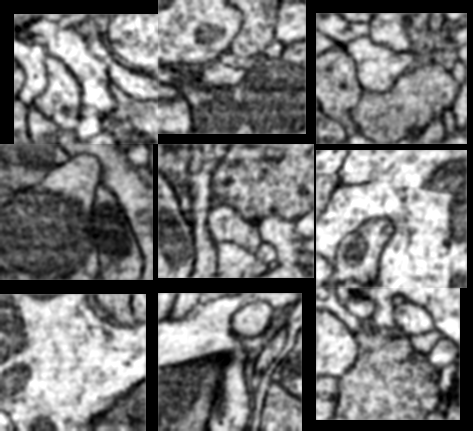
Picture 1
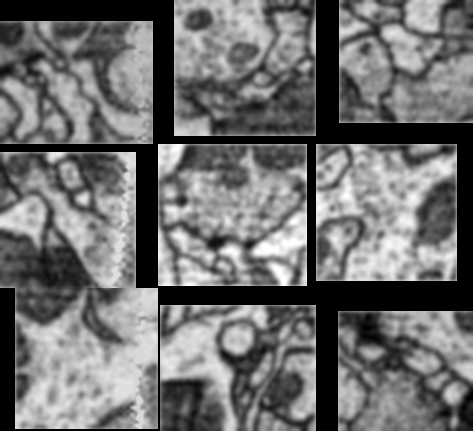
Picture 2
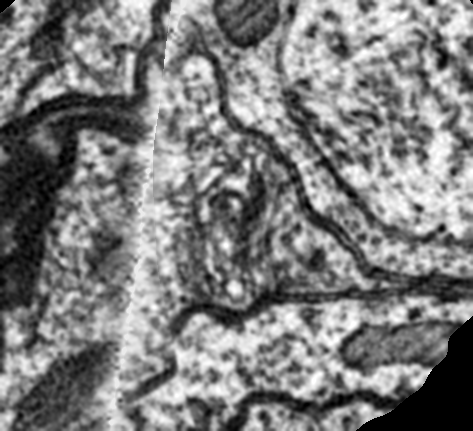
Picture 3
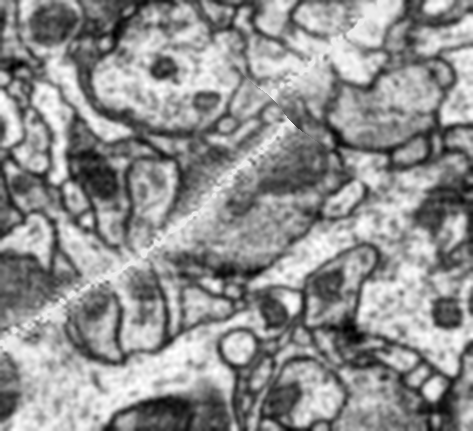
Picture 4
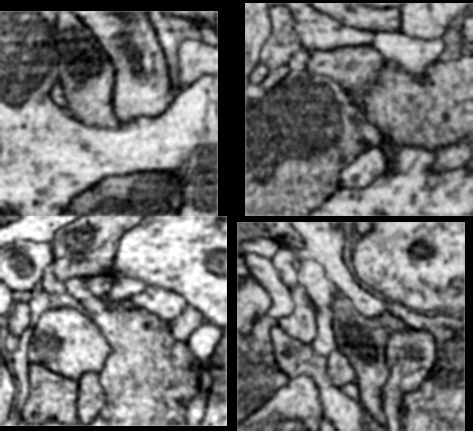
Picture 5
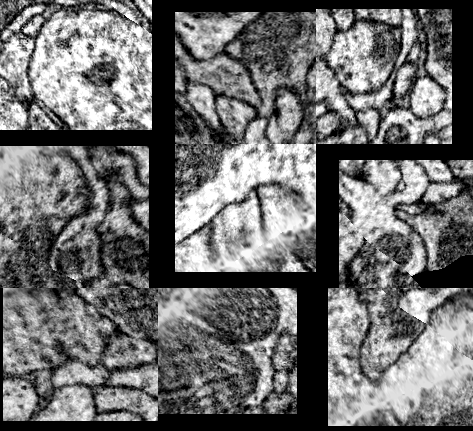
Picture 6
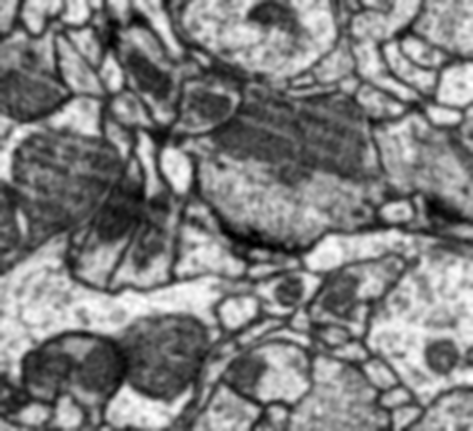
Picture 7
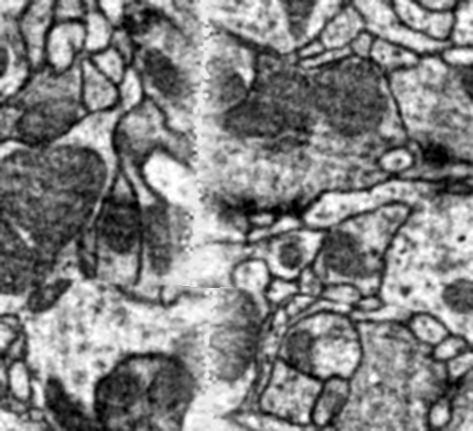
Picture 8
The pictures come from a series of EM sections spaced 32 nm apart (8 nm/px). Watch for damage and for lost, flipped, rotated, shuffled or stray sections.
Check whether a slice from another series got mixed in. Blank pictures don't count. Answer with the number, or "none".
3

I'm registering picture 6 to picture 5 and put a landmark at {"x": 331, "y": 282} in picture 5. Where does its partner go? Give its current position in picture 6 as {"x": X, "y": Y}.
{"x": 363, "y": 181}

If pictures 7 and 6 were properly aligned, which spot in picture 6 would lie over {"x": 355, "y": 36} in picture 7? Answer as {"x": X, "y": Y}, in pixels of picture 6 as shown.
{"x": 16, "y": 102}

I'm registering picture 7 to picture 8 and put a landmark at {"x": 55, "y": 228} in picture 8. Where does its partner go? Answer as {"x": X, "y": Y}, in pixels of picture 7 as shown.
{"x": 54, "y": 218}

